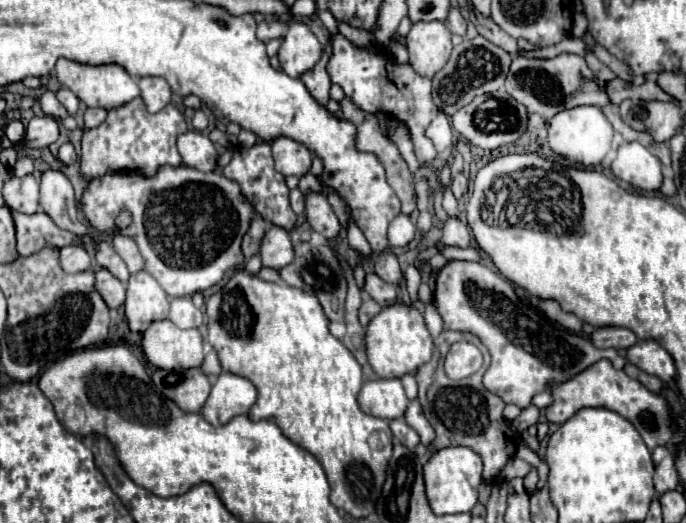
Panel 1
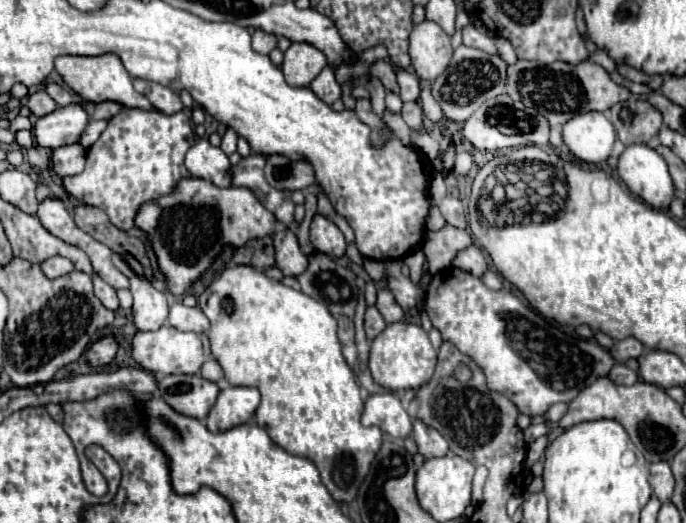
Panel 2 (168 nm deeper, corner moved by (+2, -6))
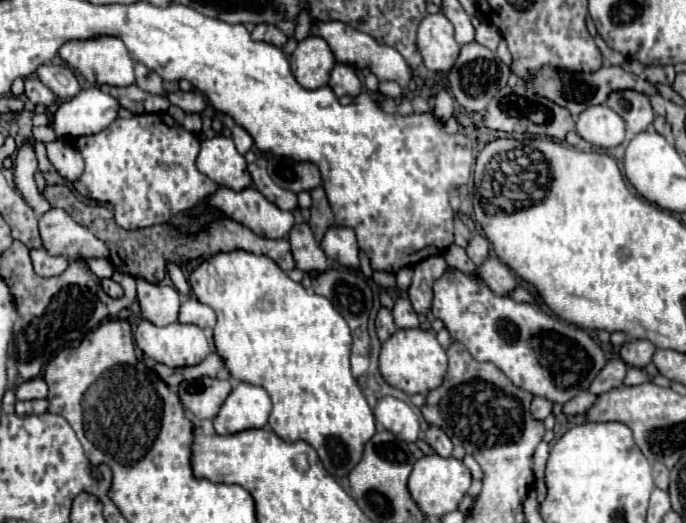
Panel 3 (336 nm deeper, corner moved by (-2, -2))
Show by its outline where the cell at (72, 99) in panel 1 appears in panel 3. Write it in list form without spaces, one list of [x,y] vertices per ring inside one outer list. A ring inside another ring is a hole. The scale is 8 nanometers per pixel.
[[[44,64],[38,68],[38,78],[44,86],[48,86],[60,100],[68,100],[80,92],[80,84],[74,76],[74,72],[66,66],[52,66]]]

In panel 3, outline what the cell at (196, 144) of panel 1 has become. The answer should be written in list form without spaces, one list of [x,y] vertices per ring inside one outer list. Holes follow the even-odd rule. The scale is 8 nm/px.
[[[216,136],[202,142],[196,166],[218,186],[232,190],[244,190],[250,186],[250,176],[246,172],[246,160],[238,154],[234,142],[224,136]]]

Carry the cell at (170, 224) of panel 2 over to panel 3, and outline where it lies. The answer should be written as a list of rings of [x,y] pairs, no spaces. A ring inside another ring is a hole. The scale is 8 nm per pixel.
[[[220,186],[214,194],[210,194],[208,208],[220,210],[238,222],[244,220],[244,226],[264,238],[284,238],[294,224],[292,212],[282,212],[252,186],[240,192]]]

